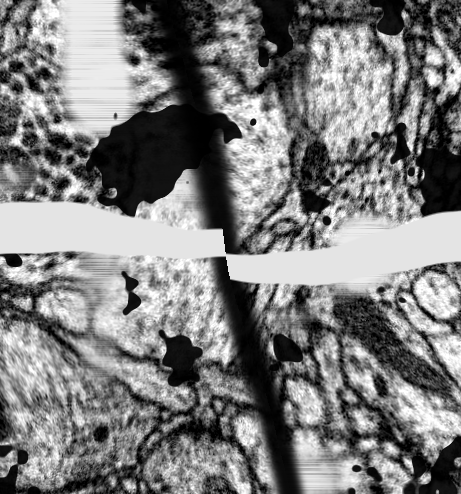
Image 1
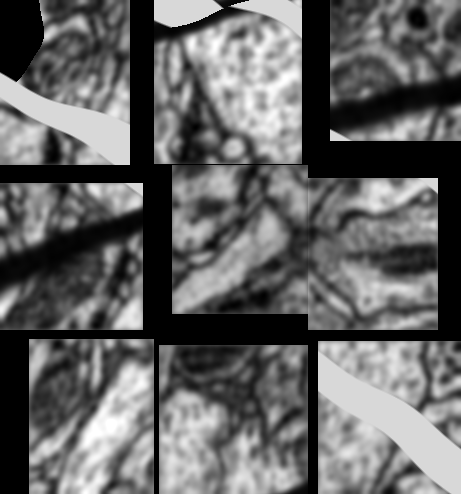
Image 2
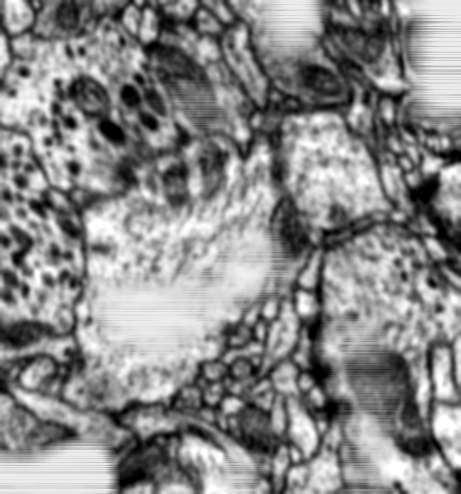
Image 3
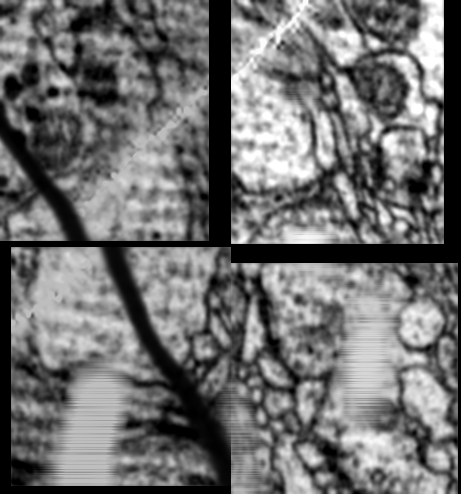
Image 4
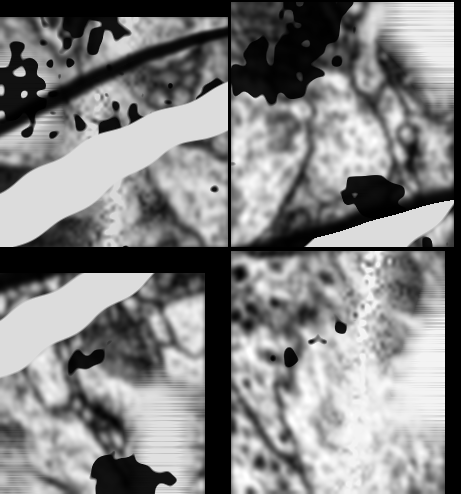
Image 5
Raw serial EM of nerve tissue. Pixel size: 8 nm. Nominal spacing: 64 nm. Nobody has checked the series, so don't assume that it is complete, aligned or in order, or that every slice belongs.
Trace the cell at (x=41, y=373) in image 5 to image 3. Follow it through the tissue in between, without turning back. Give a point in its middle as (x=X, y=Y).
(x=303, y=434)

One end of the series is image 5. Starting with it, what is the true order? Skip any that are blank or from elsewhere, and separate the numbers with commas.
5, 2, 3, 1, 4

